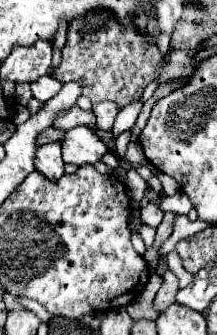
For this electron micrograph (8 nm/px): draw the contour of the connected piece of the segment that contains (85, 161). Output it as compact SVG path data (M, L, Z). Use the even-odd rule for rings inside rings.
M74 127L62 137L62 161L76 167L92 165L106 153L106 145L90 127Z

